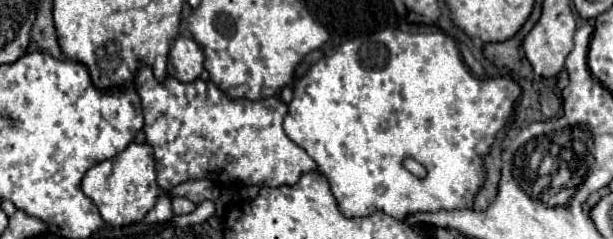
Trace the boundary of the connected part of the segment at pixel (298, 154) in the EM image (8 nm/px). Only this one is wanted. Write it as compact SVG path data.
M141 65L139 71L137 71L137 77L135 77L135 91L139 93L141 97L141 103L143 103L143 113L145 113L145 137L147 137L147 143L155 149L155 167L157 167L157 183L161 189L169 191L173 187L177 187L179 183L187 181L187 179L211 179L213 183L231 183L231 181L243 181L245 185L259 185L259 187L291 187L295 185L295 181L299 181L301 173L307 173L307 171L313 171L317 169L315 161L311 161L311 157L307 157L307 153L303 153L303 149L299 149L285 133L283 133L283 117L287 115L287 105L279 99L279 97L269 97L269 99L259 99L259 101L249 101L249 99L231 99L227 97L221 89L217 89L211 81L203 81L203 79L197 79L193 83L181 83L177 79L167 79L165 83L157 83L155 77L153 77L153 71L147 67L147 65Z

